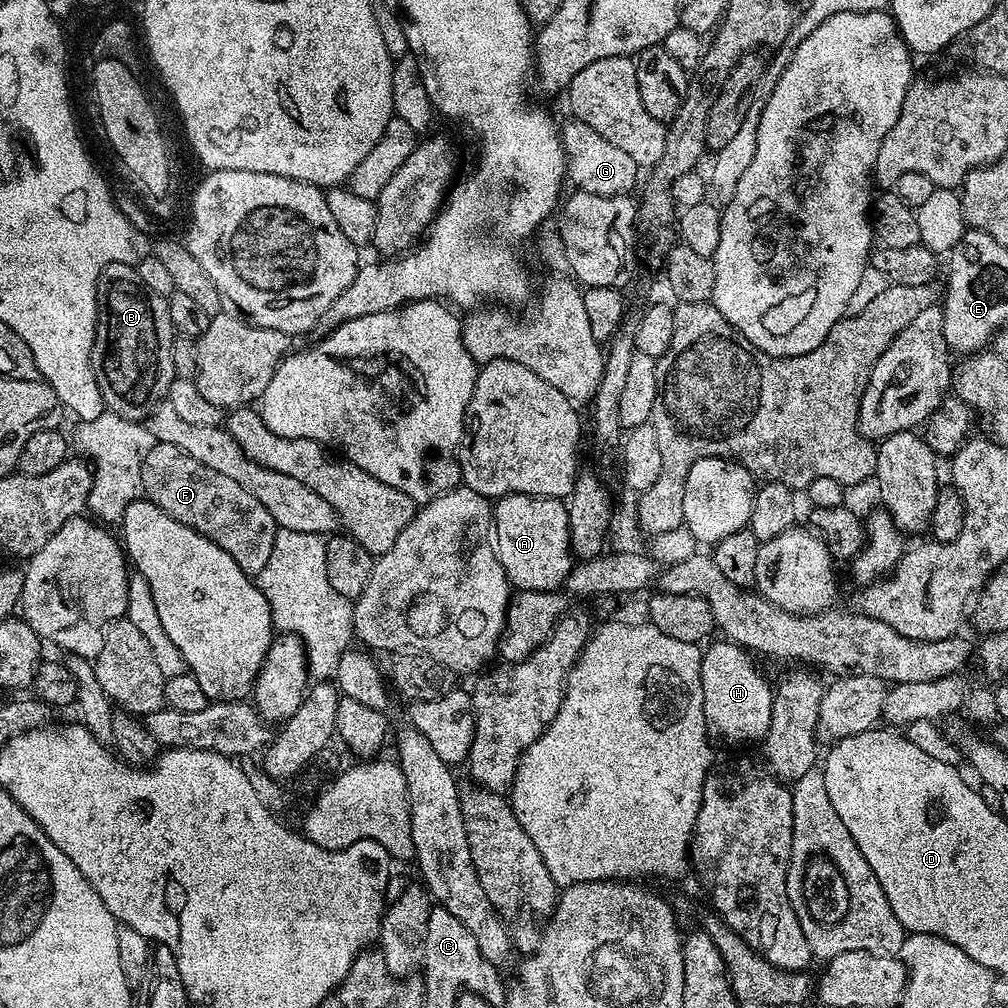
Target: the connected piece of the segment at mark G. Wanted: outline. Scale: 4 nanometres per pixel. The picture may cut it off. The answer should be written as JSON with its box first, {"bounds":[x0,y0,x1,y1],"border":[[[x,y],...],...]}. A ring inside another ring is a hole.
{"bounds":[560,118,638,196],"border":[[[568,118],[560,128],[560,141],[564,147],[567,179],[571,183],[573,180],[579,191],[599,196],[623,196],[633,191],[631,188],[635,186],[638,175],[634,158],[629,158],[623,150],[618,150],[614,142],[606,142],[606,138],[586,126],[586,122]]]}

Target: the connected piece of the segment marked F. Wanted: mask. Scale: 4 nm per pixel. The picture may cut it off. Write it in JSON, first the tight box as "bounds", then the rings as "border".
{"bounds":[140,444,278,577],"border":[[[155,444],[150,454],[146,454],[140,486],[154,506],[226,550],[247,576],[259,577],[274,548],[278,529],[274,518],[270,518],[270,510],[266,510],[250,490],[242,490],[234,478],[226,478],[226,474],[218,474],[218,470],[210,470],[210,466],[202,466],[198,458],[190,458],[190,454],[182,454],[178,446],[169,444]]]}

